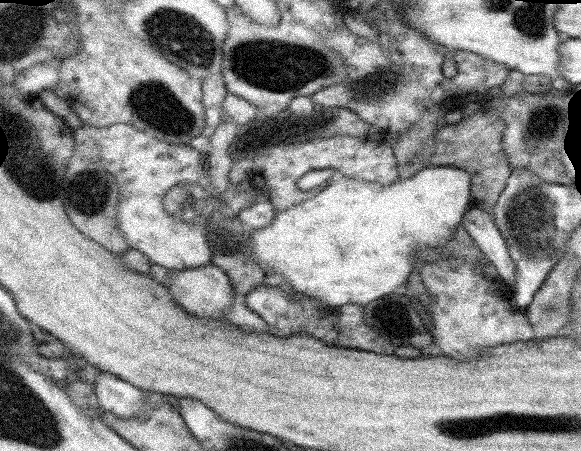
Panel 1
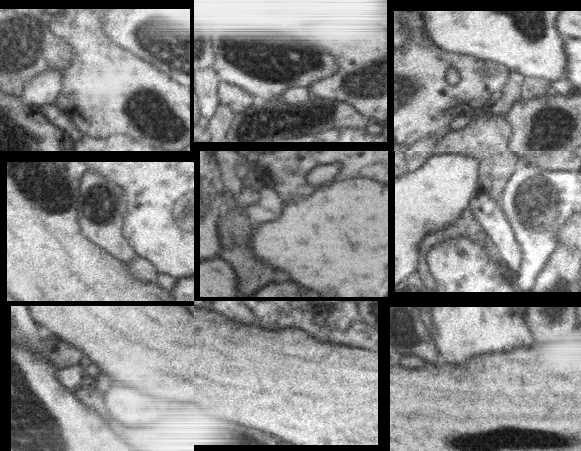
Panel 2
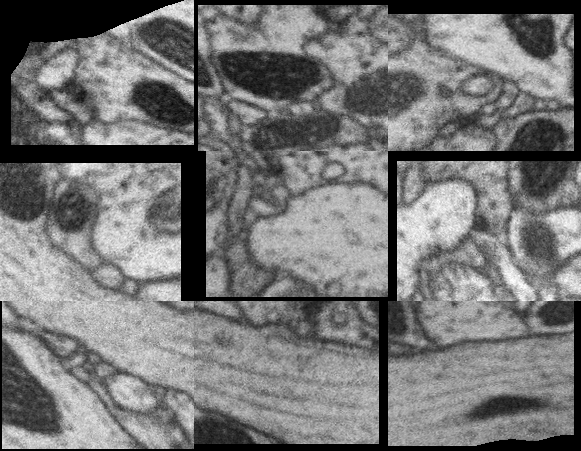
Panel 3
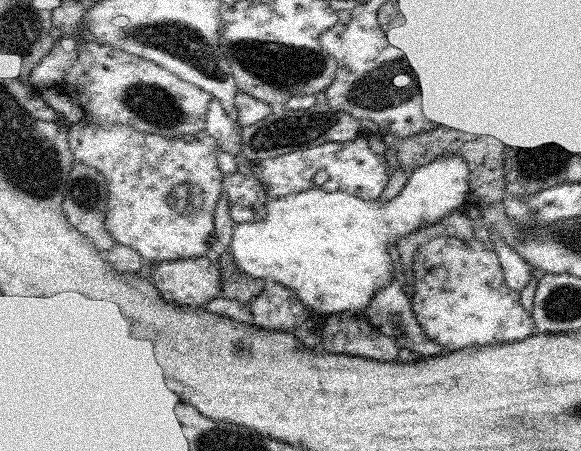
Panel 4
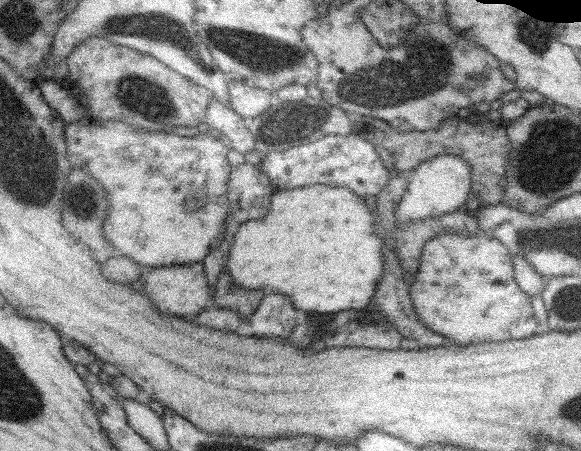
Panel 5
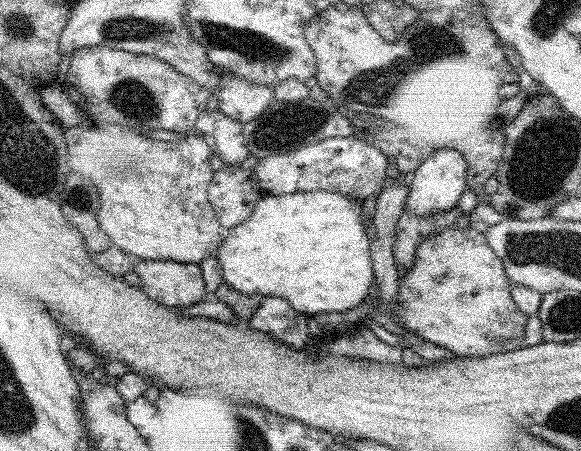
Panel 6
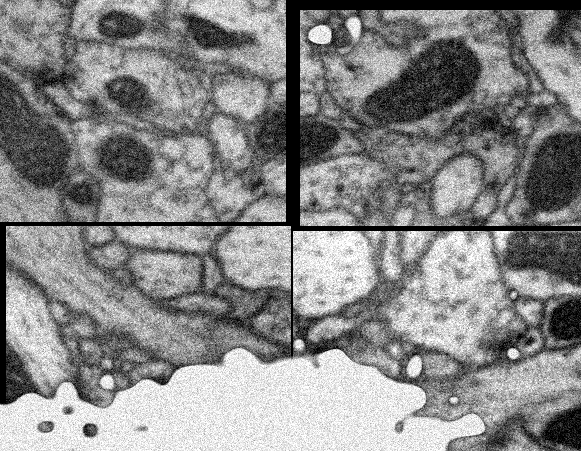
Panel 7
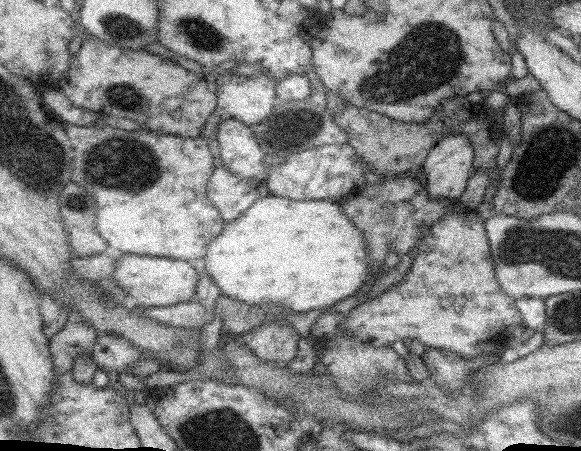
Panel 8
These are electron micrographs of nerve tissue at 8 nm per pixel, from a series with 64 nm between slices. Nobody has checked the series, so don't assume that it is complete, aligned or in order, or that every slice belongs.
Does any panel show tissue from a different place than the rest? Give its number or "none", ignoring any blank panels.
none

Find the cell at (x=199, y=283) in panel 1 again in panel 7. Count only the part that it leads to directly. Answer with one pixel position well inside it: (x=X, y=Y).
(x=163, y=276)

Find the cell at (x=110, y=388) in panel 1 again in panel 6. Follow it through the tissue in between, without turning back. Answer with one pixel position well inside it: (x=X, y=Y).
(x=142, y=415)

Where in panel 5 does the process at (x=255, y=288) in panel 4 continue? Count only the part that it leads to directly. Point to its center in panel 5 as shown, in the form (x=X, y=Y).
(x=225, y=292)

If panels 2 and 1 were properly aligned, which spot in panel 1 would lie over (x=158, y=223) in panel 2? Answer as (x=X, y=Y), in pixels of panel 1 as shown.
(x=149, y=213)

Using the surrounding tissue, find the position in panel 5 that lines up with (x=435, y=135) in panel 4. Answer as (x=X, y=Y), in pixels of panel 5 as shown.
(x=433, y=138)

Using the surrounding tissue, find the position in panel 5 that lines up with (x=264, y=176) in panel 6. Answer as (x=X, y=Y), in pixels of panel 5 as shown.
(x=274, y=170)

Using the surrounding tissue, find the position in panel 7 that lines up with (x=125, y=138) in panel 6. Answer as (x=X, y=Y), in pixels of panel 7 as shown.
(x=131, y=134)

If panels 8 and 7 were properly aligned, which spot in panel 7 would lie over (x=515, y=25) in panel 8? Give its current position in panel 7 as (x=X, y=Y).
(x=530, y=39)

